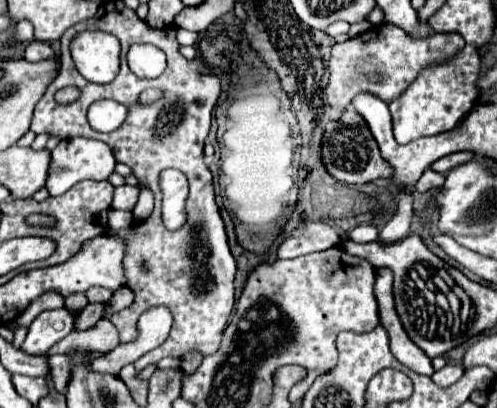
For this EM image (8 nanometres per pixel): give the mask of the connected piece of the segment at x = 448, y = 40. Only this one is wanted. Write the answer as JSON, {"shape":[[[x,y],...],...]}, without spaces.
{"shape":[[[378,25],[358,37],[336,43],[332,47],[332,57],[328,63],[330,81],[326,89],[328,103],[342,111],[360,91],[370,91],[382,97],[382,101],[390,103],[408,87],[410,81],[414,81],[422,67],[444,61],[456,55],[462,47],[464,39],[458,33],[434,33],[430,37],[414,37],[398,25]]]}

